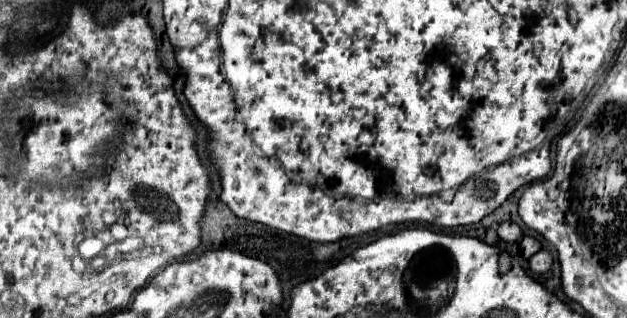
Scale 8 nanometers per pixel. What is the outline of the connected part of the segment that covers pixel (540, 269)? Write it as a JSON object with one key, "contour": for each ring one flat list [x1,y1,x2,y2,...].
{"contour":[[539,251,539,253,535,253,531,259,529,259,529,269,531,269,531,273,537,273,537,275,541,275,541,273,545,273,549,267,551,267,551,253,549,251]]}

